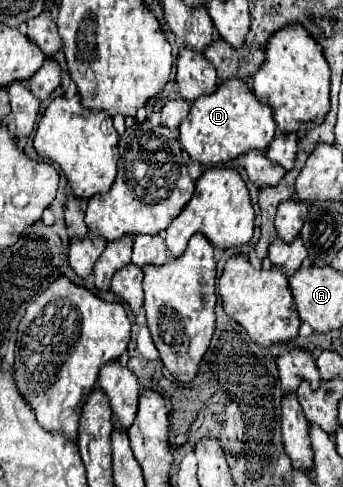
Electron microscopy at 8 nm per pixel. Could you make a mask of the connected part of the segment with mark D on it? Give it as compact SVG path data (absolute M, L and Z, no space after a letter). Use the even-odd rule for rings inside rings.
M230 77L228 81L218 83L218 87L212 93L200 95L196 101L192 101L192 109L190 109L188 117L182 119L182 123L180 123L178 137L180 137L180 143L184 145L184 151L192 159L200 161L206 167L212 167L212 165L224 165L226 161L244 155L248 149L266 149L268 141L272 141L272 137L274 137L274 131L276 131L276 123L272 117L272 107L262 103L254 95L254 91L246 85L246 81Z

